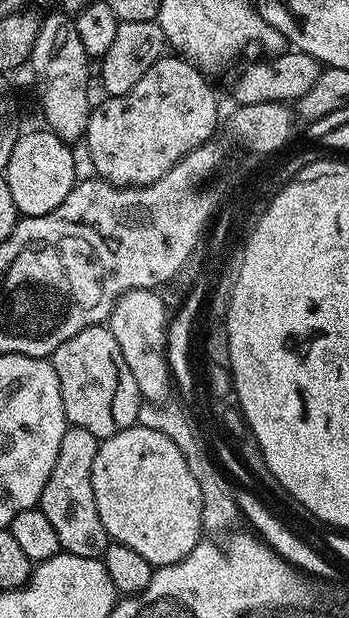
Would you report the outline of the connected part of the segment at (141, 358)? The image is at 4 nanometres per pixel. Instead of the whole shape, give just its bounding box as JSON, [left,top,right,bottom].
[106,289,174,405]

